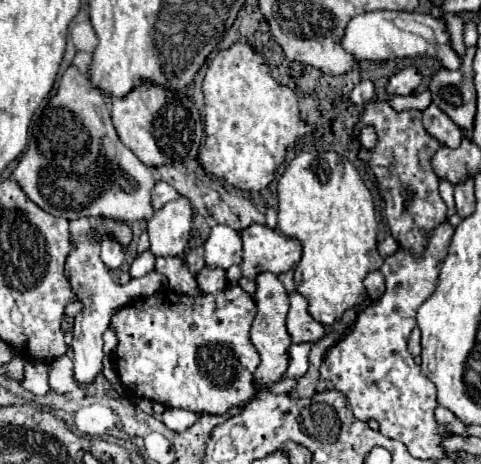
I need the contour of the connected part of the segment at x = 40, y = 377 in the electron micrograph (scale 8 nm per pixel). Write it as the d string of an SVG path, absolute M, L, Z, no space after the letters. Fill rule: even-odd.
M24 358L24 378L20 380L20 384L30 390L36 396L42 396L50 390L48 384L48 366L44 362L38 360L28 360Z

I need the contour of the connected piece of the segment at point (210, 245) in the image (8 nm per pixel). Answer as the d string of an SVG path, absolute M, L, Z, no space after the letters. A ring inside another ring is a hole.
M224 224L212 228L206 242L206 264L224 270L228 270L232 264L242 264L240 234Z

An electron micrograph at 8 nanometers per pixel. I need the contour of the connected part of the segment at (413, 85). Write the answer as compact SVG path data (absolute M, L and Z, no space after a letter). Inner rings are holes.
M410 66L410 68L404 68L398 74L394 74L390 78L386 90L392 96L394 94L412 94L420 86L420 82L422 82L422 74L414 66Z

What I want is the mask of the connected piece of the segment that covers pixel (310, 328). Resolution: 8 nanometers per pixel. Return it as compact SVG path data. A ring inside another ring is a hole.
M298 292L290 294L290 312L286 318L292 342L316 342L324 336L324 326L314 322L306 310L306 300Z

